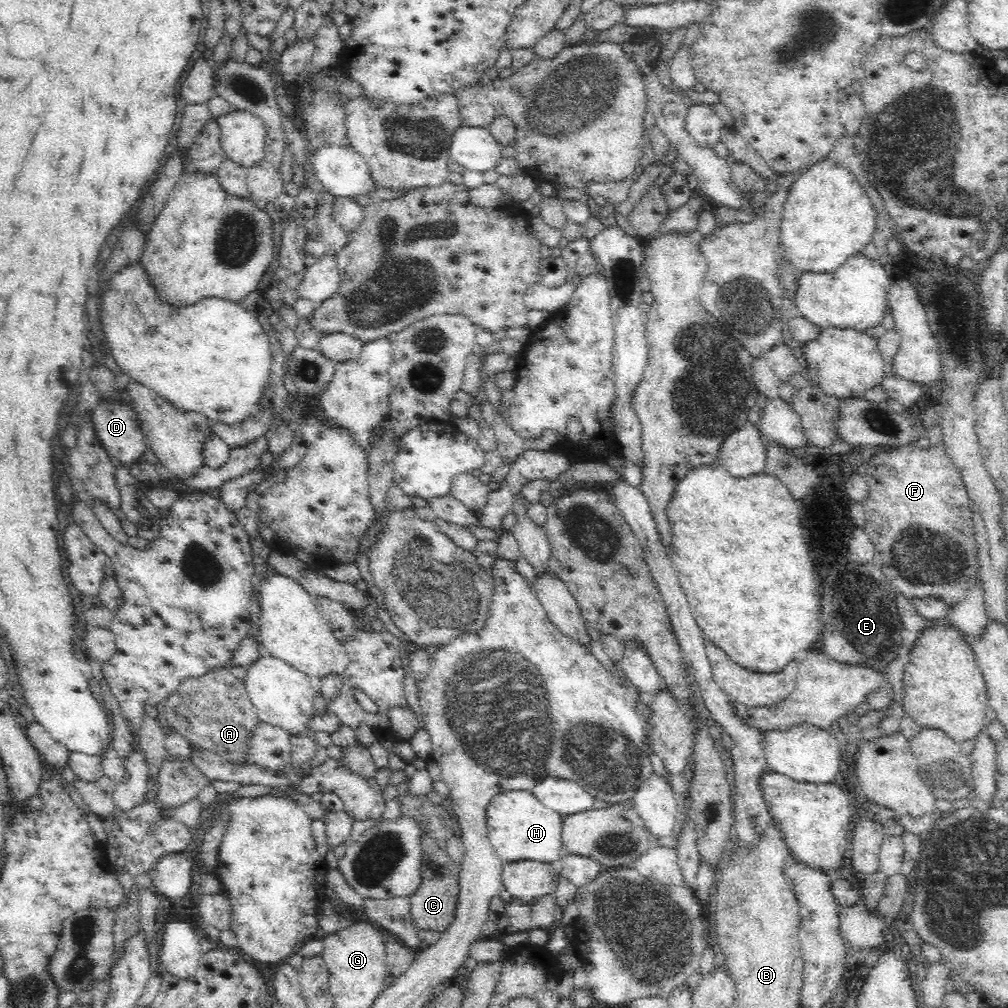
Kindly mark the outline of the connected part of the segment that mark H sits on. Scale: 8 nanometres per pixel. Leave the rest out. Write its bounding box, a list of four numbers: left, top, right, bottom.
[486,790,563,863]

